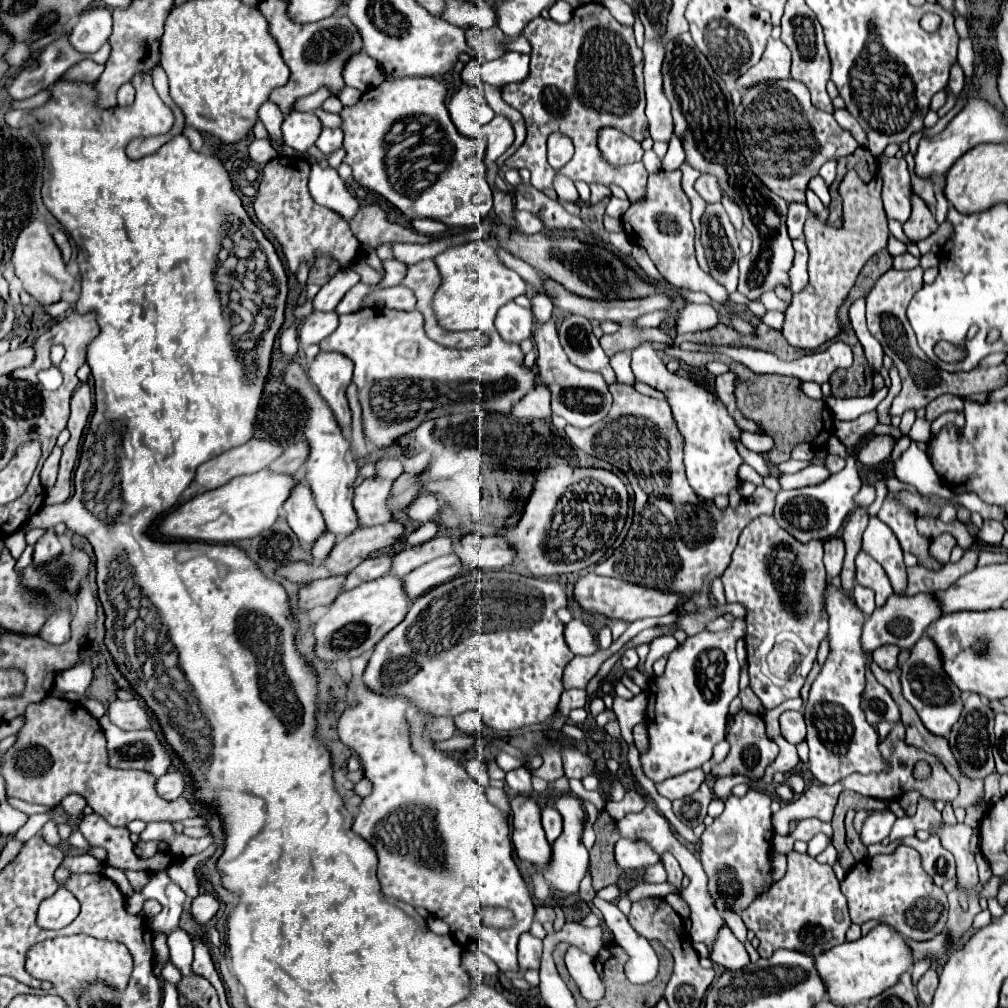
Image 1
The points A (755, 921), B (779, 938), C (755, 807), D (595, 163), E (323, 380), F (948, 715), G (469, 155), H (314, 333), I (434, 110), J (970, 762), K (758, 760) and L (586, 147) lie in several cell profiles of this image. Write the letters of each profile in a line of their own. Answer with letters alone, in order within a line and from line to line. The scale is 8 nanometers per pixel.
A B
C
D L
E
F
G I
H
J
K

